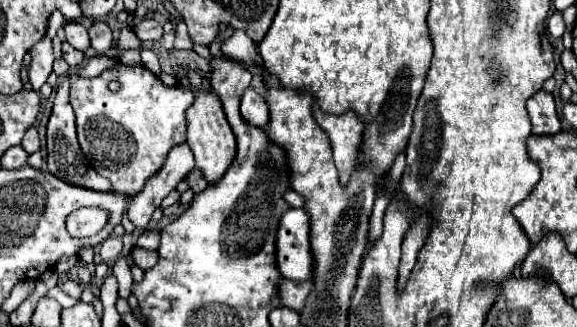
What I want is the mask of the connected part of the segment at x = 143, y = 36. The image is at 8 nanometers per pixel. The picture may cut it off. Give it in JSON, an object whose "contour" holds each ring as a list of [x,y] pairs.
{"contour":[[[143,20],[143,22],[137,22],[137,24],[133,26],[133,32],[135,32],[135,36],[137,36],[139,40],[147,42],[147,40],[159,40],[161,34],[163,34],[163,28],[161,28],[161,24],[155,22],[155,20]]]}

